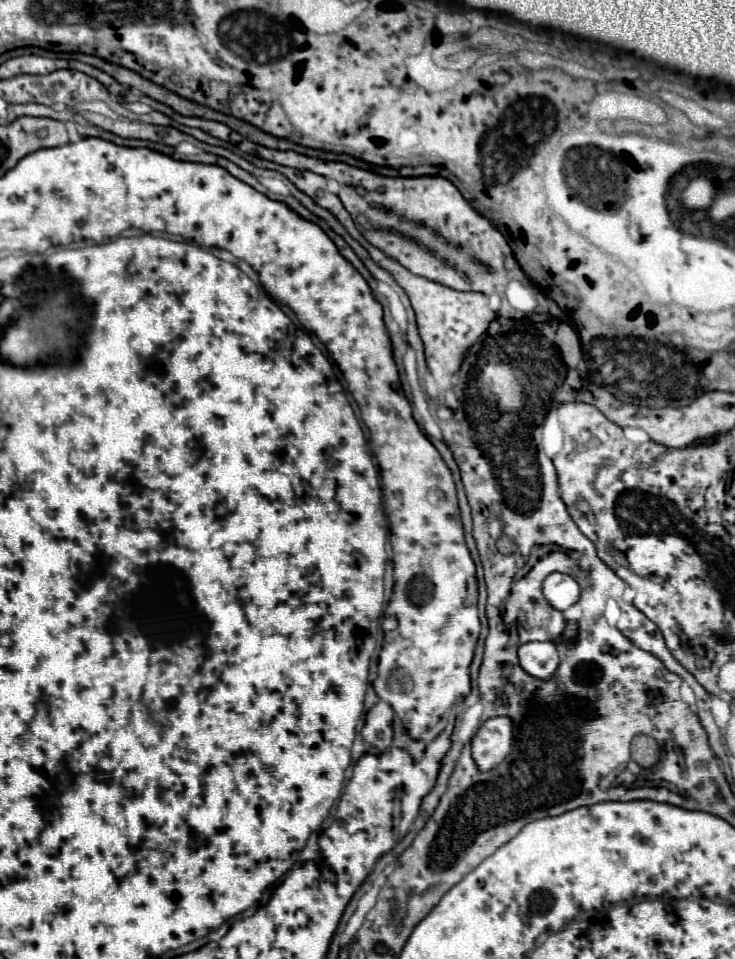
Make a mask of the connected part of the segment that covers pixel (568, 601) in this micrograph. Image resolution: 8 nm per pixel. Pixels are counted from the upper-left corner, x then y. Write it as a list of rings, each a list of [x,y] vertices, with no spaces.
[[[553,572],[543,582],[543,594],[553,608],[569,608],[579,600],[581,588],[571,576]]]

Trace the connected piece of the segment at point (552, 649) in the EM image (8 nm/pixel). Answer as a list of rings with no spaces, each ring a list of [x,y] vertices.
[[[527,642],[519,646],[518,658],[521,668],[539,680],[549,680],[561,662],[557,644],[553,642]]]

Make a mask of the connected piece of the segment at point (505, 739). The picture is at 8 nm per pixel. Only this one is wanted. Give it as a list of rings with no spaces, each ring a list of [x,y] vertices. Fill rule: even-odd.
[[[507,716],[489,718],[483,722],[471,742],[473,760],[477,762],[479,770],[493,770],[505,760],[511,750],[511,730],[513,720]]]

